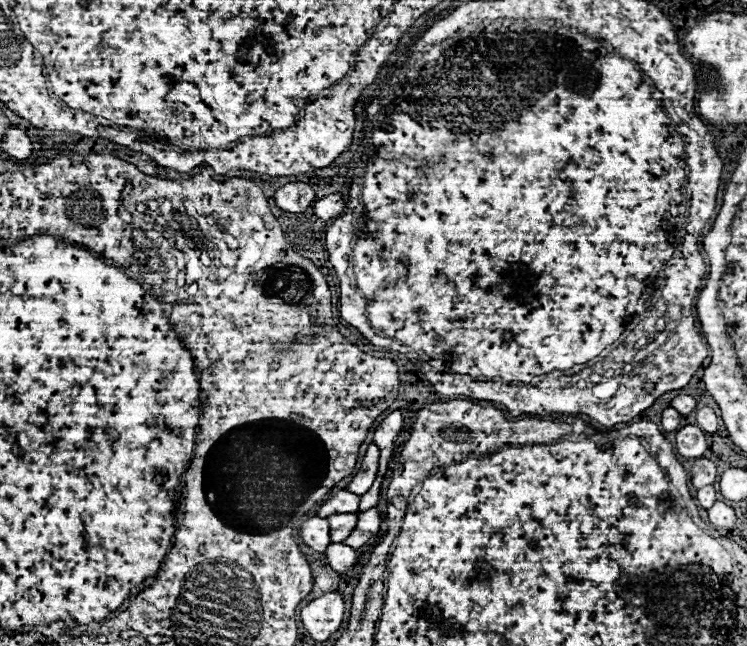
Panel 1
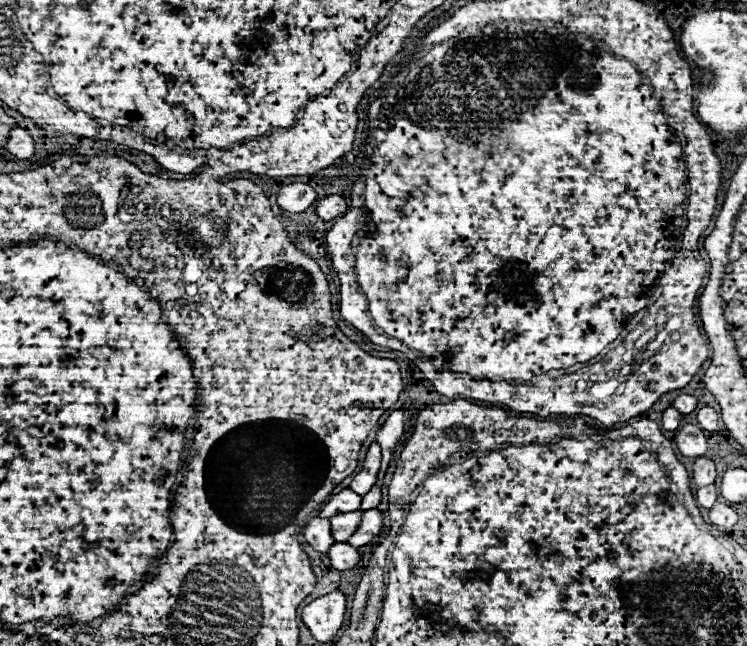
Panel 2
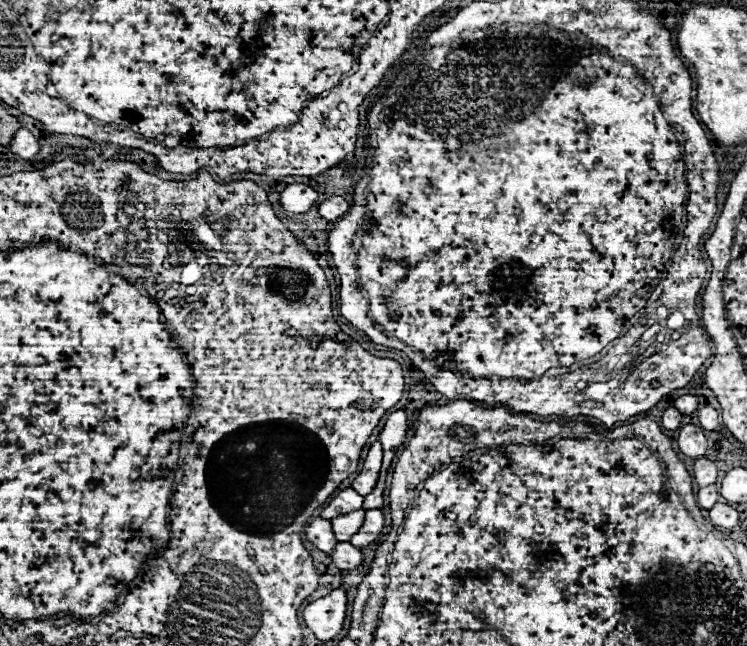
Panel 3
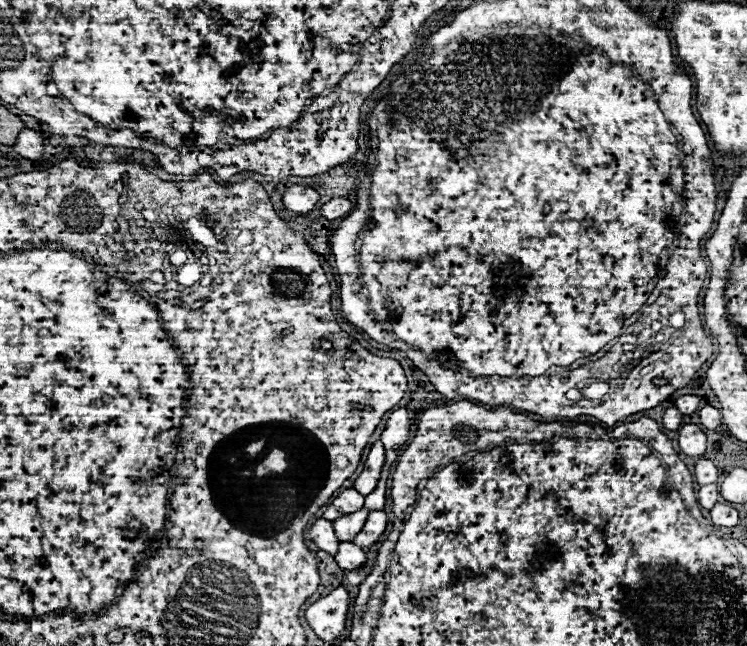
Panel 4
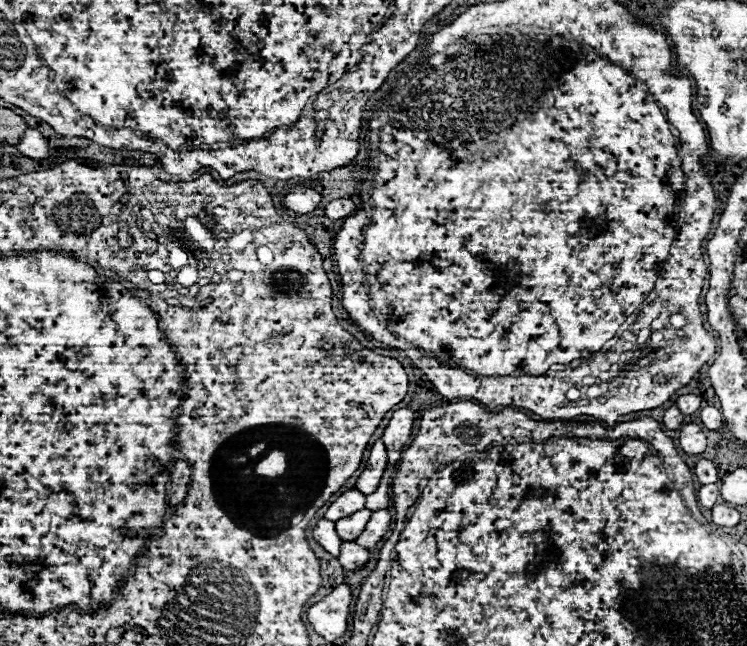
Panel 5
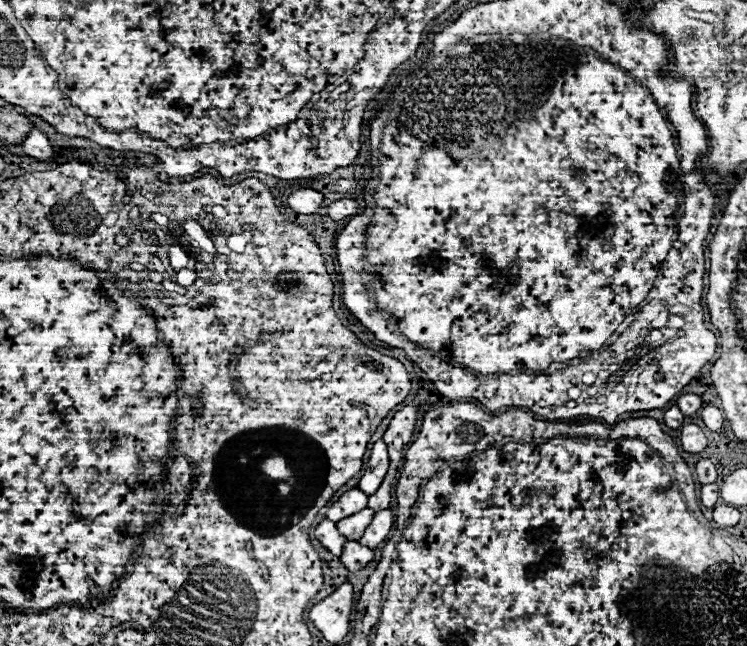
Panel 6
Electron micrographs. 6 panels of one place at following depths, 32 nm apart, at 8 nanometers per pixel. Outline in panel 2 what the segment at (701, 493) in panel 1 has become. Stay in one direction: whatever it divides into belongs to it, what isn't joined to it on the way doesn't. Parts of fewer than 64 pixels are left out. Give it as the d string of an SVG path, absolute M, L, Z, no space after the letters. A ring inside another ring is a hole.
M712 484L712 486L706 486L706 488L700 488L698 494L696 494L698 504L700 504L702 508L706 508L706 510L710 510L710 508L714 506L716 498L718 498L718 490L716 490L714 484Z

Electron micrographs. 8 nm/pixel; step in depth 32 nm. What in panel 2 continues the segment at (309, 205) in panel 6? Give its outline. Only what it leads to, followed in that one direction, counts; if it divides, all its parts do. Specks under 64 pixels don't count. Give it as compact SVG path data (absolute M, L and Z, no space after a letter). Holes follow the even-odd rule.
M288 184L278 192L278 206L286 212L302 214L316 202L316 192L308 184Z

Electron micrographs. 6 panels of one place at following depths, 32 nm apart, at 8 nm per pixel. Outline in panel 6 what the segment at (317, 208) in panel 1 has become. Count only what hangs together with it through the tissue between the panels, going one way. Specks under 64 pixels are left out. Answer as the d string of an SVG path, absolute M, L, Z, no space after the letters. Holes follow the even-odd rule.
M348 198L336 200L336 202L332 202L332 204L328 206L328 214L330 214L334 220L348 220L348 218L356 216L358 212L360 212L360 208L358 208L356 200L348 200Z

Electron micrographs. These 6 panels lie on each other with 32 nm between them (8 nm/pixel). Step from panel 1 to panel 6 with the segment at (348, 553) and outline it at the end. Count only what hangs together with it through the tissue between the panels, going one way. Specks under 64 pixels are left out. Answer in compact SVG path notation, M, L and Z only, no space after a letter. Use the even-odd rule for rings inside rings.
M350 540L344 544L344 552L340 560L350 572L356 572L356 570L366 568L374 560L374 550L358 544L356 540Z

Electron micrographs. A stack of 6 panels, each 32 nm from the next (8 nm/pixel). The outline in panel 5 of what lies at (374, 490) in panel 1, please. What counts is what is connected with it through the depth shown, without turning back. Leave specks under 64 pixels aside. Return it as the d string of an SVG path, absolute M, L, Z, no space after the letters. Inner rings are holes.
M380 484L374 494L366 496L366 508L370 510L384 510L390 504L390 494L388 494L388 484Z

